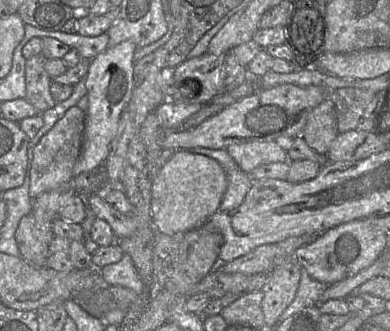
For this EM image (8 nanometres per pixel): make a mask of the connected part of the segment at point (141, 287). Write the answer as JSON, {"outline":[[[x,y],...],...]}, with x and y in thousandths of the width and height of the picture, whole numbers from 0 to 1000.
{"outline":[[[323,764],[305,792],[267,804],[259,825],[277,861],[326,867],[354,891],[374,879],[374,864],[362,846],[338,779]]]}

